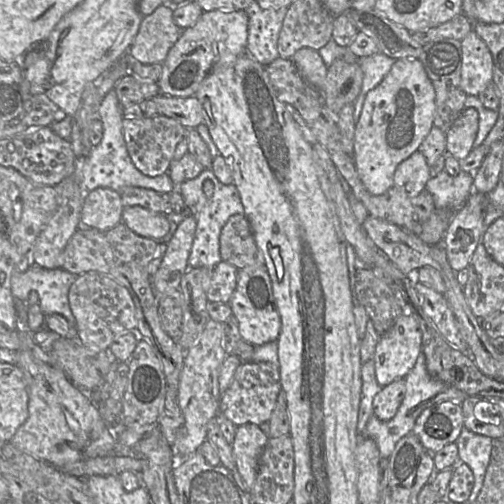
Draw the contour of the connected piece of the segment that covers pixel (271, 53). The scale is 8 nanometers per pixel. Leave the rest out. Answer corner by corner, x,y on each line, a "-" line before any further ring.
253,1
245,11
248,15
246,53
267,66
280,57
277,45
287,8
262,9

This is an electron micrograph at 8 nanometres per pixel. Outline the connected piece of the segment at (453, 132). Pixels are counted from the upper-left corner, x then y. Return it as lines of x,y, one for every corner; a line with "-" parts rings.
465,108
446,132
446,151
457,160
466,158
474,148
479,129
478,113

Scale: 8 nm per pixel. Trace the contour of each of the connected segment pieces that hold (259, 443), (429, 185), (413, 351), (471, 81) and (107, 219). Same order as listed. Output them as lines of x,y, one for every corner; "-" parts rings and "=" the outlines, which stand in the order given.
245,424
236,428
231,446
236,469
248,488
251,488
255,482
258,460
268,439
268,435
258,425
=
444,170
427,181
425,191
432,195
436,210
451,212
458,209
474,191
473,176
461,170
451,176
=
406,311
380,339
374,354
374,367
380,387
404,379
422,353
422,334
417,319
=
474,32
461,41
461,87
468,96
478,96
493,82
493,58
484,41
=
109,188
88,191
81,212
81,228
107,231
122,222
120,193

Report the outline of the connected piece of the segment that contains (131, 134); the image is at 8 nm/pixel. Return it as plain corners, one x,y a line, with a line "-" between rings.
164,115
152,118
123,118
123,136
129,156
135,167
150,177
168,173
176,147
186,137
186,130
177,120

